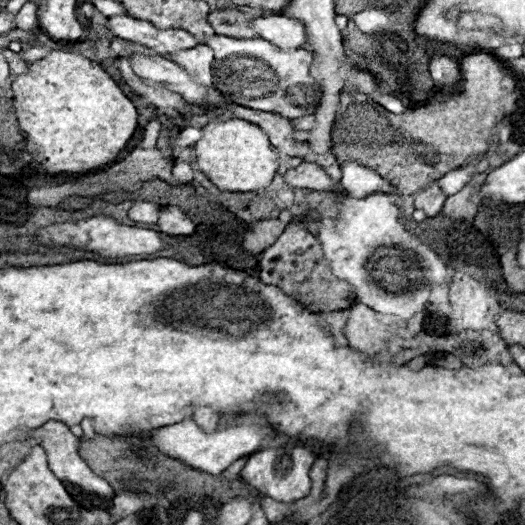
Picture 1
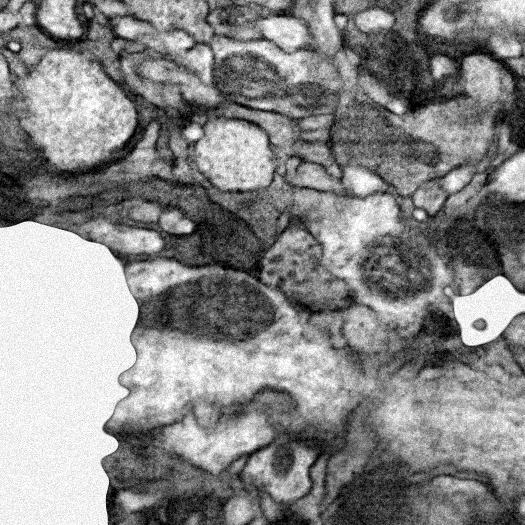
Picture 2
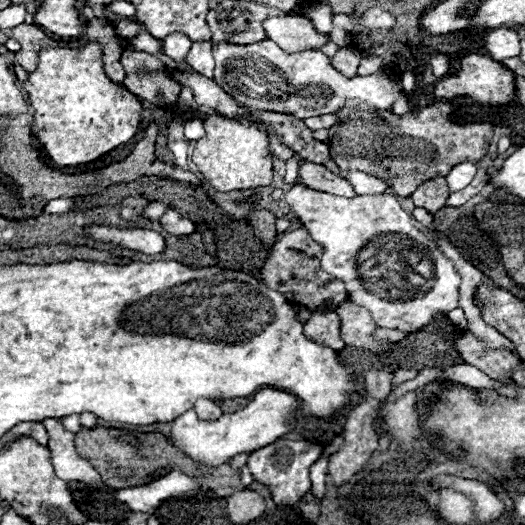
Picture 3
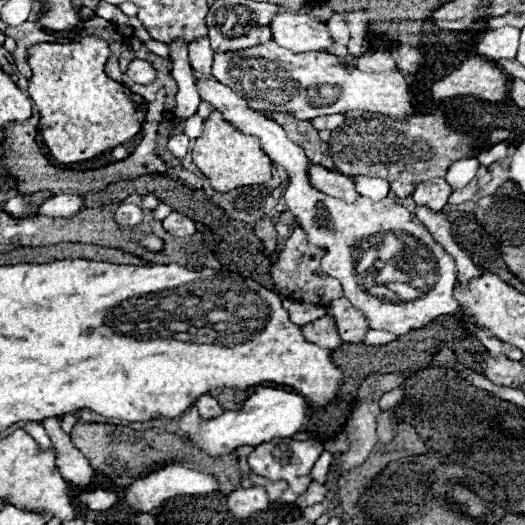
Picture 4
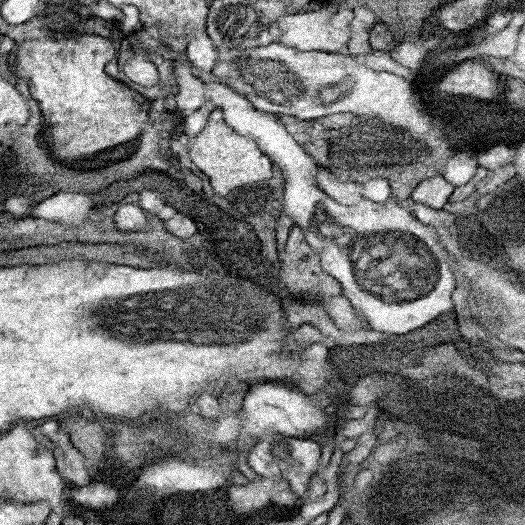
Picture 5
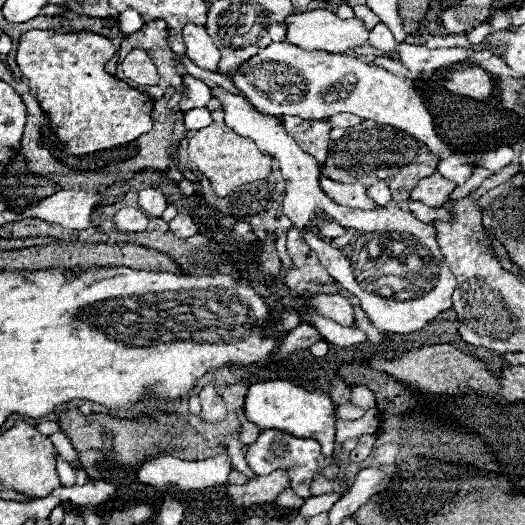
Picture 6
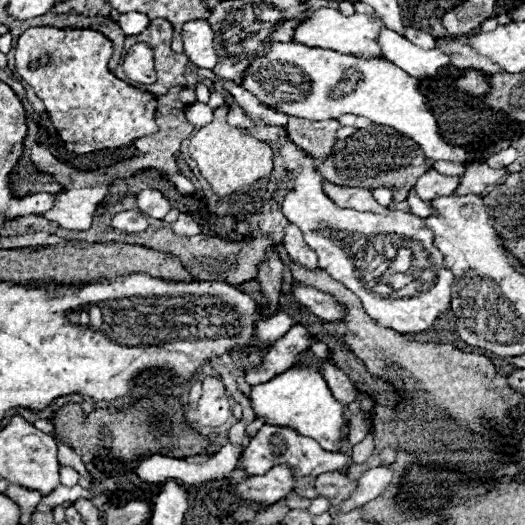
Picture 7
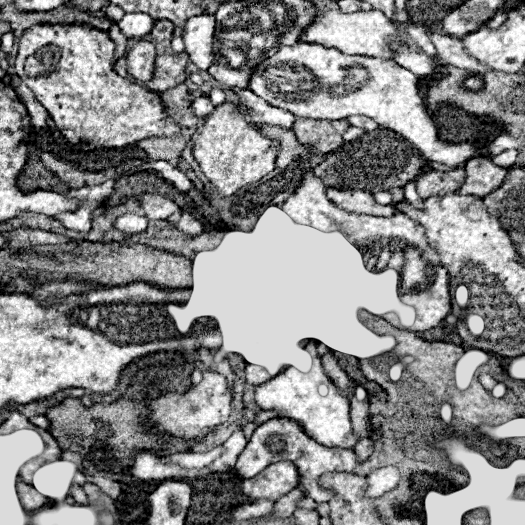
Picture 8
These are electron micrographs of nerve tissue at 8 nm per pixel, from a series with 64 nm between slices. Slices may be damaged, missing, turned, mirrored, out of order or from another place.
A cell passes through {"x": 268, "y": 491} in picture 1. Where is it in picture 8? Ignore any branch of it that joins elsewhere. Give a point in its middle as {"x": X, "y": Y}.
{"x": 280, "y": 440}

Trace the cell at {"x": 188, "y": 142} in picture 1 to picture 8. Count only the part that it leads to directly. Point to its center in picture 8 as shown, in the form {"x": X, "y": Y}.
{"x": 202, "y": 107}

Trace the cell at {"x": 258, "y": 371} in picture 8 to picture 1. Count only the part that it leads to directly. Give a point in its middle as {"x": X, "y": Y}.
{"x": 338, "y": 321}

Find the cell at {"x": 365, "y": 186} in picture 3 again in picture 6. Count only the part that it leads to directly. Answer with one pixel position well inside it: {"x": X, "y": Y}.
{"x": 380, "y": 192}

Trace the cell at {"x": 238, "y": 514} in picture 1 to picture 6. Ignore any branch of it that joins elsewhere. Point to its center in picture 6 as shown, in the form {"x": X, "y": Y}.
{"x": 262, "y": 490}

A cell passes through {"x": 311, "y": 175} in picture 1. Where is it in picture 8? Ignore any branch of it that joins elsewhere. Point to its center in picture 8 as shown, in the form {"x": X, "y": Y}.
{"x": 359, "y": 202}

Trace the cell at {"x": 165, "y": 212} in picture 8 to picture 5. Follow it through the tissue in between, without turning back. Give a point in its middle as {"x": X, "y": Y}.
{"x": 151, "y": 202}

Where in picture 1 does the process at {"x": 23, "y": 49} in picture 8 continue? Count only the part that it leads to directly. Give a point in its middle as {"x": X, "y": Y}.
{"x": 74, "y": 118}

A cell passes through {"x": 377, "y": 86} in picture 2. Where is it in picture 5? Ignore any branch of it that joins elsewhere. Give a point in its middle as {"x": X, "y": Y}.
{"x": 275, "y": 79}

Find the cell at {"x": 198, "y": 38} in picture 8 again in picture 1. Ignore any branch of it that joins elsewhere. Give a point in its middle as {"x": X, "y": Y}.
{"x": 196, "y": 63}

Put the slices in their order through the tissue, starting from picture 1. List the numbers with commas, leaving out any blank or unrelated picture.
1, 2, 3, 4, 5, 6, 7, 8

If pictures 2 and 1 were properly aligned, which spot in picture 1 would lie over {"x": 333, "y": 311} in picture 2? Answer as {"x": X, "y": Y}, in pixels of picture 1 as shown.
{"x": 333, "y": 311}

